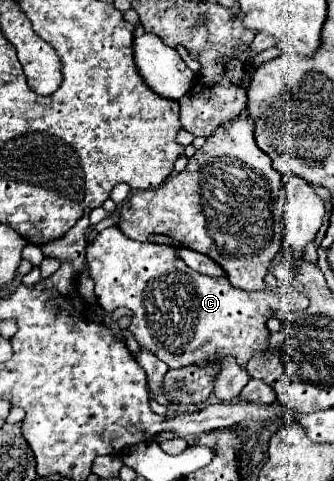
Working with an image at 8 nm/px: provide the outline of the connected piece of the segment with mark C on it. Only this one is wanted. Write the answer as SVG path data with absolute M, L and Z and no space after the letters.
M107 227L97 235L97 239L87 247L87 265L89 275L95 281L95 297L99 305L107 313L113 313L117 307L131 309L133 319L127 331L133 333L141 349L157 355L169 365L169 369L203 365L209 363L209 359L219 361L225 357L233 357L241 367L245 367L255 353L265 353L267 349L269 329L265 323L279 309L279 295L273 291L233 289L225 277L207 277L187 267L177 259L175 247L133 241L125 237L119 227Z

